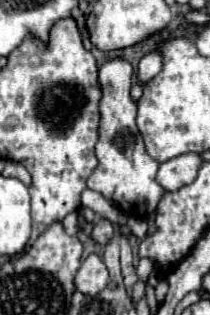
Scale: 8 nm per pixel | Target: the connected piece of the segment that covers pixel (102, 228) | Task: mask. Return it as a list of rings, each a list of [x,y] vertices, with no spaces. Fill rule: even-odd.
[[[98,219],[98,223],[94,225],[94,231],[92,231],[92,239],[100,245],[106,245],[112,235],[114,235],[114,225],[108,219]]]

